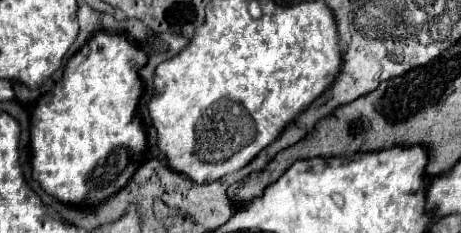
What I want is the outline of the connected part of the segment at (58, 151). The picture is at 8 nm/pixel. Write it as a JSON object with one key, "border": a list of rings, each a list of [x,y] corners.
{"border":[[[96,32],[82,50],[72,56],[64,68],[62,88],[38,100],[32,112],[32,176],[40,182],[44,192],[56,200],[72,206],[96,206],[120,192],[146,160],[146,132],[138,116],[138,102],[142,96],[140,70],[146,66],[148,56],[124,34]]]}

